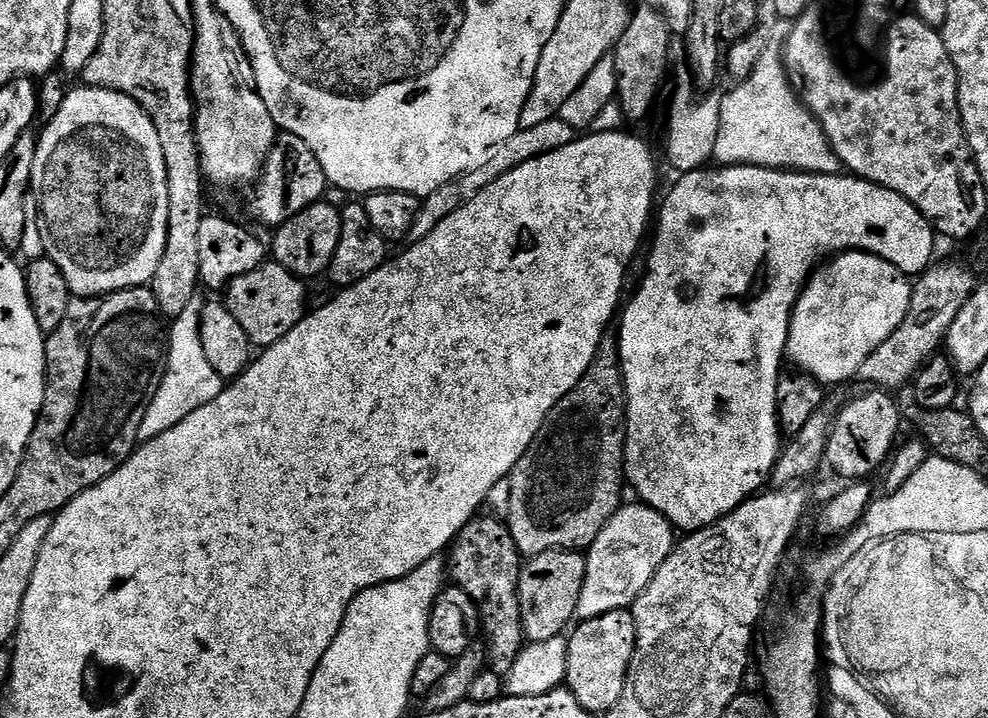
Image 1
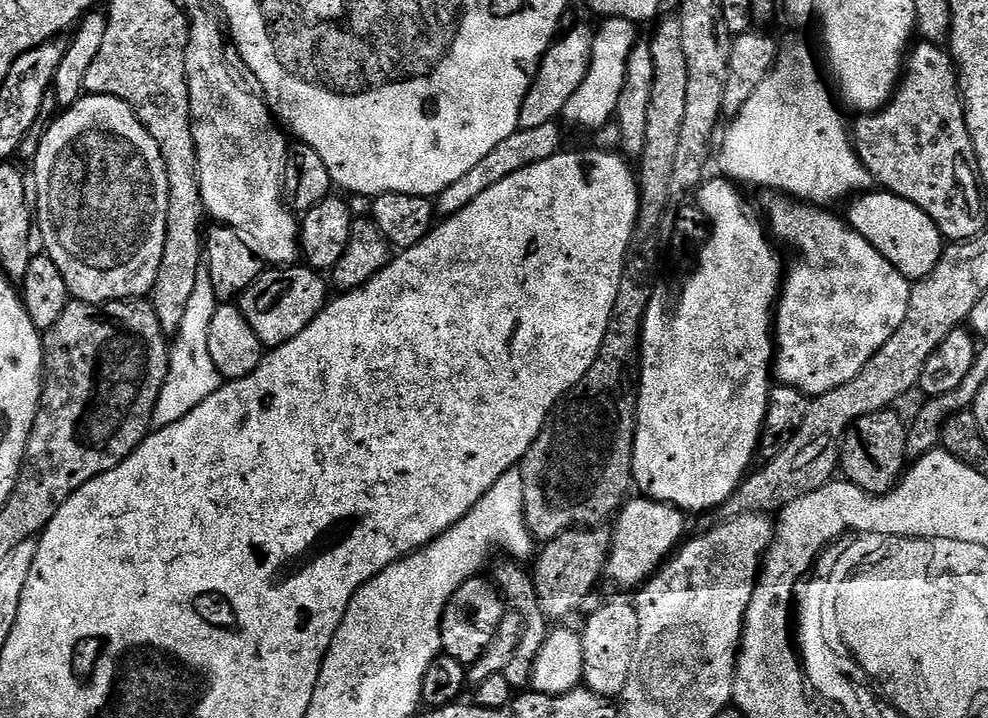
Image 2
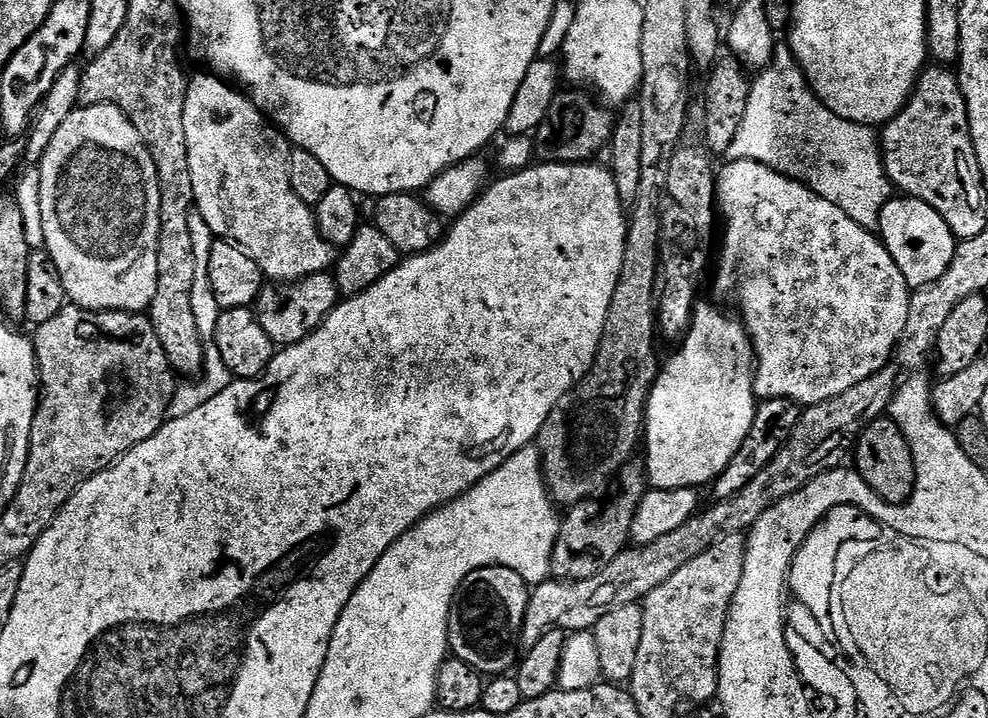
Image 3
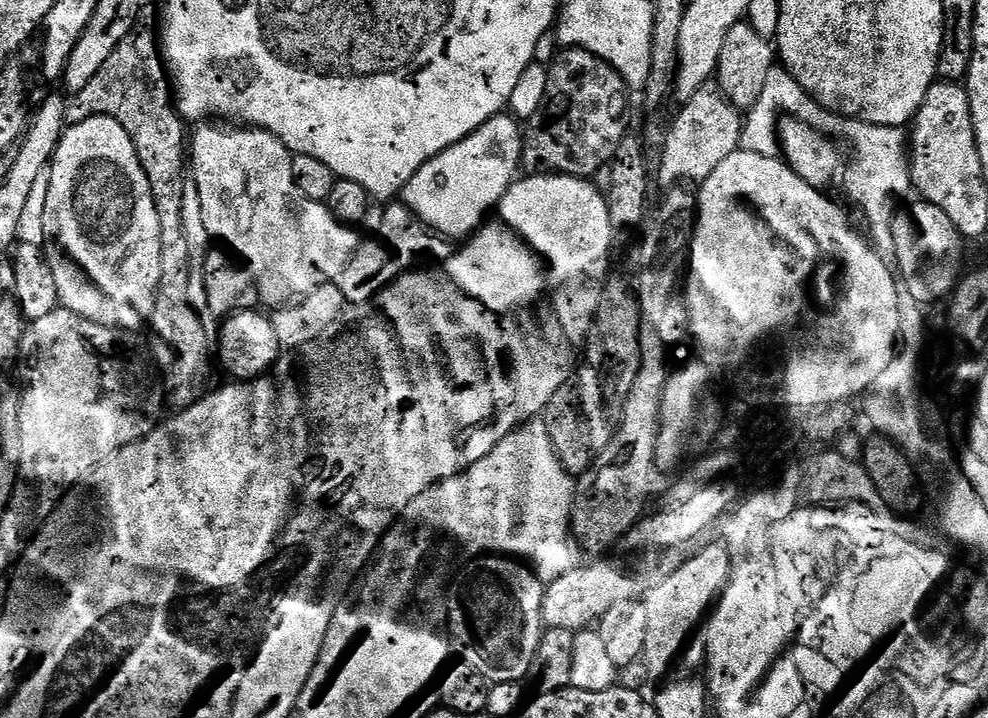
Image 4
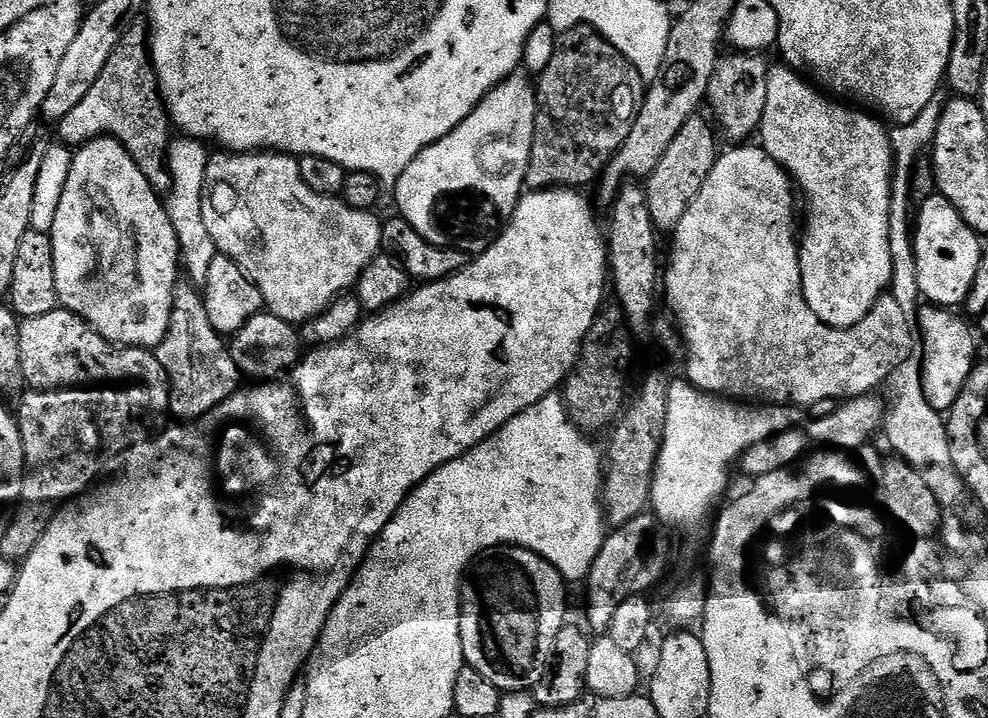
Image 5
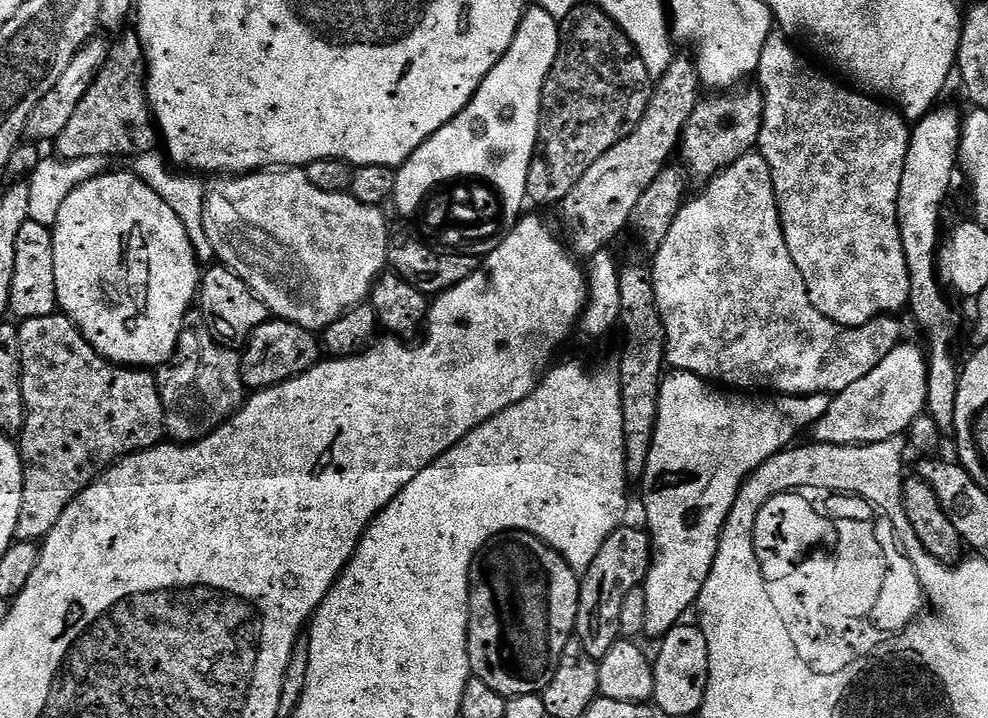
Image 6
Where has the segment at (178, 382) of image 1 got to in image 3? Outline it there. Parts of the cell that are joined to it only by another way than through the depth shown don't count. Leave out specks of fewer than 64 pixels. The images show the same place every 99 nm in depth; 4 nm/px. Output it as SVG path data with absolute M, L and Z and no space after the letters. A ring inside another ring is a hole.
M195 210L190 214L190 238L194 245L194 290L190 290L190 306L194 306L194 322L198 322L198 334L204 343L204 367L202 374L184 382L177 392L173 391L169 395L166 413L168 420L186 418L186 414L190 414L193 410L198 410L198 406L210 402L210 398L214 398L214 394L222 394L222 390L226 390L226 386L230 386L234 379L226 362L222 362L222 354L218 350L216 341L216 327L222 309L218 306L218 298L214 298L210 286L210 250L214 237L210 226L206 226L206 218L202 218L202 214Z

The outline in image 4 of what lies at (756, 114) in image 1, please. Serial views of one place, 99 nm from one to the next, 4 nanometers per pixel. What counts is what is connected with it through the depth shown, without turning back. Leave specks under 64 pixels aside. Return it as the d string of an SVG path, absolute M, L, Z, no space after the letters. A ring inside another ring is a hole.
M774 66L768 78L766 78L765 89L758 98L758 102L747 111L743 121L740 145L745 152L766 154L775 156L779 153L779 121L780 115L790 115L800 121L806 121L814 129L824 132L833 138L841 138L840 135L848 142L852 148L852 160L850 164L845 165L840 179L847 196L856 204L859 204L864 216L868 222L869 241L874 249L880 253L884 260L891 261L897 254L897 243L894 242L893 225L896 222L896 214L901 207L900 202L911 193L913 189L910 140L907 131L904 128L894 126L878 126L877 123L866 123L852 117L839 116L827 108L821 107L819 103L790 73L783 67Z

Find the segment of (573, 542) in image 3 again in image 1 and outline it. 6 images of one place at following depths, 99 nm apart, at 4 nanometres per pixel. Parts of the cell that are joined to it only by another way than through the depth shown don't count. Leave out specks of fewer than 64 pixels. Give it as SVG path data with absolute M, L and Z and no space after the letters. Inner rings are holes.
M567 548L547 552L541 556L533 556L521 567L518 594L520 595L520 613L522 614L525 641L534 644L550 642L555 636L564 636L569 631L570 625L577 619L586 568L585 557L579 551Z

